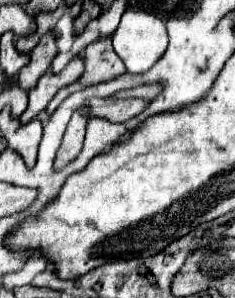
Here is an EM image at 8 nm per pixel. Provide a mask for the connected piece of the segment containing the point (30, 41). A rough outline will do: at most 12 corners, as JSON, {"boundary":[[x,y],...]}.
{"boundary":[[36,32],[21,37],[16,49],[21,53],[30,52],[38,44]]}

